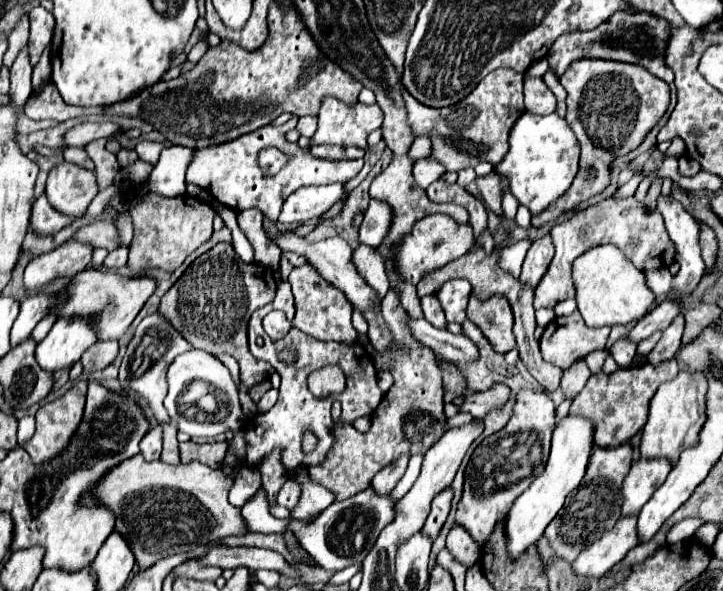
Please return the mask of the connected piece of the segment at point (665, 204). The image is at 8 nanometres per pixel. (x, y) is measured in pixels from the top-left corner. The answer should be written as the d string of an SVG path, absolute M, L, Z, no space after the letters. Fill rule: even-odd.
M660 197L658 199L658 211L662 213L664 221L666 221L666 229L668 229L668 235L672 237L672 243L676 245L676 261L680 265L680 273L676 277L670 275L670 271L666 267L662 269L648 269L644 271L646 275L646 285L648 289L652 289L656 293L656 285L660 287L658 291L662 293L668 293L668 295L680 295L680 293L690 293L696 289L702 273L704 273L704 261L700 257L700 225L696 223L696 219L686 213L686 209L674 201L674 199L668 199L668 197Z

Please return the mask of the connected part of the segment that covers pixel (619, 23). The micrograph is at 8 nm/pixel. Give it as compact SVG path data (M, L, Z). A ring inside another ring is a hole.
M642 11L632 13L632 17L624 17L622 13L616 13L612 21L606 21L604 25L592 31L574 31L574 33L560 35L548 53L548 63L558 75L562 75L572 61L582 59L582 57L636 63L636 65L642 65L654 77L670 85L674 81L674 73L664 65L664 37L668 37L666 19L656 17L652 13L642 13Z

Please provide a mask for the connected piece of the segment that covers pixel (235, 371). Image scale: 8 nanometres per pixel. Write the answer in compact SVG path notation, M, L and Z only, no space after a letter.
M221 353L215 355L217 359L219 359L232 373L232 377L234 377L234 381L236 381L236 385L240 383L240 375L239 375L239 365L236 363L236 359L234 357Z

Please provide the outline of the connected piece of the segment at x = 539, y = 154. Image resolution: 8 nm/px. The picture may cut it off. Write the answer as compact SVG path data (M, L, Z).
M524 113L510 133L508 157L504 157L496 171L506 173L510 177L514 197L522 205L526 205L532 211L532 215L536 215L566 193L566 189L572 185L572 179L578 173L578 161L580 161L578 139L568 127L568 123L562 117L558 117L558 113L550 115Z

